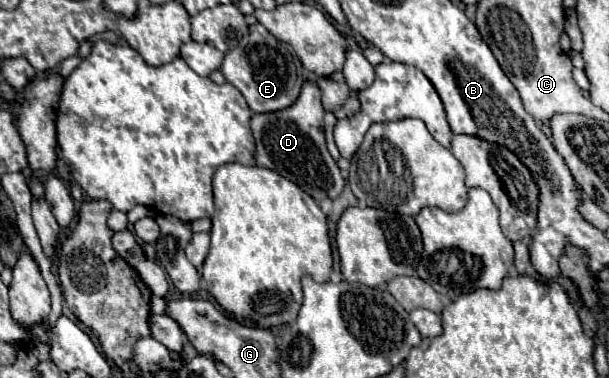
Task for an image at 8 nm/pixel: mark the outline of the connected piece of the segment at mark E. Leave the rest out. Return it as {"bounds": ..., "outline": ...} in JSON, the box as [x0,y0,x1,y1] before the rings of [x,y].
{"bounds":[220,24,304,114],"outline":[[[260,24],[252,26],[248,44],[244,48],[238,46],[224,56],[220,72],[230,84],[234,84],[244,94],[248,106],[256,114],[278,112],[278,110],[292,106],[304,84],[304,68],[298,56],[294,54],[292,46],[274,38]]]}

